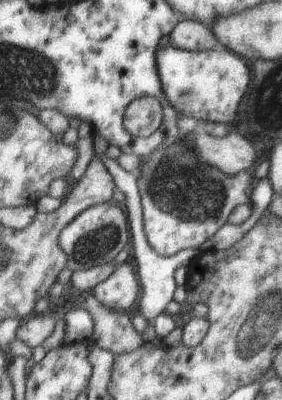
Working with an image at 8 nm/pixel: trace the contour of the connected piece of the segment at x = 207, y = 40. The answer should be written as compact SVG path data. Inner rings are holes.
M180 18L171 34L167 37L171 45L183 50L211 50L219 47L211 27L195 20Z

